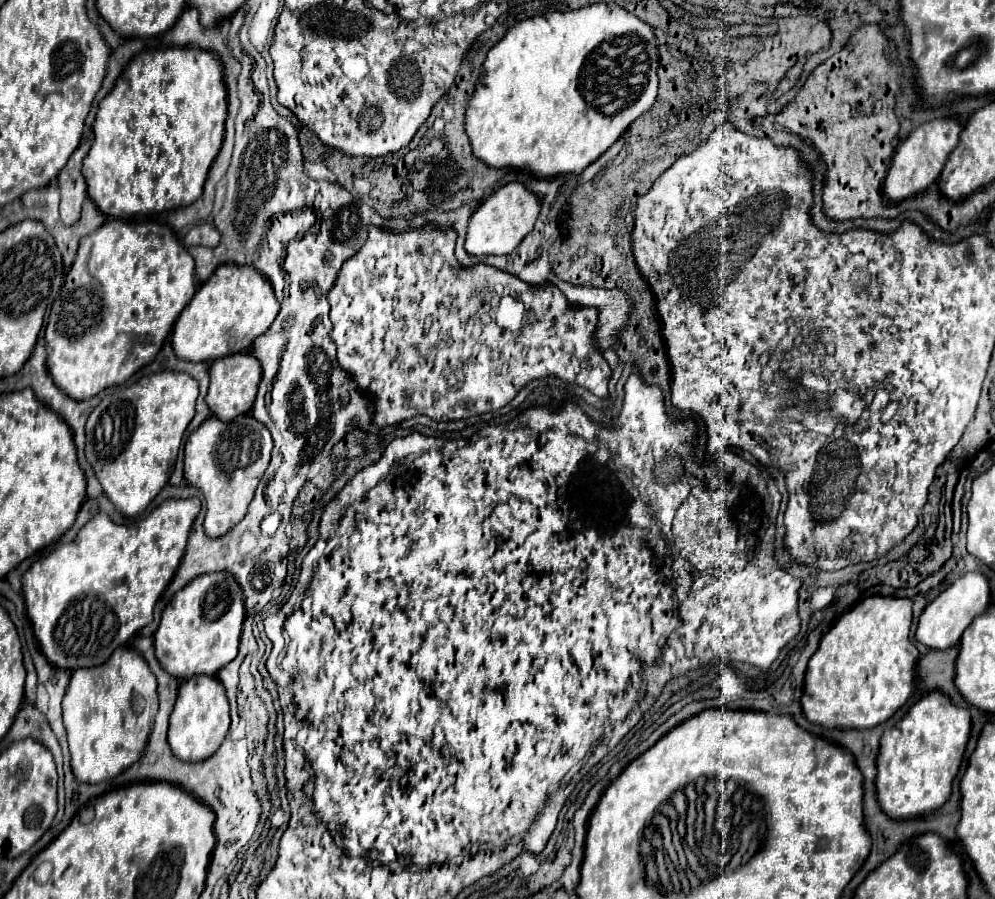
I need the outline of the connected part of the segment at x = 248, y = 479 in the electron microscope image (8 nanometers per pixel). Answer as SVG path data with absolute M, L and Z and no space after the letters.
M241 414L233 422L221 422L211 416L189 434L185 444L185 480L205 496L207 514L203 528L207 536L219 538L243 520L255 488L269 466L271 448L273 440L269 430L251 414Z

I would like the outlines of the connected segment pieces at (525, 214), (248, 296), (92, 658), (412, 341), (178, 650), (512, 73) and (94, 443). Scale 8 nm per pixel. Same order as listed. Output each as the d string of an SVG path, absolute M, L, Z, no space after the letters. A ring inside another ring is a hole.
M509 182L485 198L469 218L465 250L471 256L509 254L531 232L539 216L539 200L521 182Z
M223 264L203 282L193 300L181 312L173 326L171 344L181 360L211 362L235 352L243 352L251 342L265 334L279 312L279 302L269 280L251 266Z
M183 498L183 500L165 500L161 506L157 506L149 516L145 516L143 520L139 520L137 524L115 524L107 514L97 514L93 516L77 534L77 538L69 544L63 544L59 546L55 552L51 552L49 556L37 560L25 574L23 574L23 596L25 596L25 608L27 608L27 616L29 620L33 622L33 634L39 642L39 648L41 652L45 654L45 658L55 664L57 668L63 668L63 670L77 670L77 668L93 668L93 666L101 666L109 660L109 656L113 654L115 648L127 644L127 640L131 636L135 636L143 626L147 626L151 620L153 620L153 606L157 602L157 598L161 596L161 592L167 588L167 584L171 582L181 558L183 558L183 552L185 552L185 544L187 544L187 538L189 538L189 530L191 530L191 524L193 520L197 518L201 510L201 502L199 498Z
M427 226L409 232L383 232L371 228L367 244L343 264L335 286L327 294L333 320L331 336L337 344L339 364L353 376L363 392L373 396L373 422L377 426L397 424L417 414L427 414L433 420L455 420L495 412L509 404L529 380L549 374L565 382L577 382L593 390L595 396L607 398L611 368L593 340L597 324L595 308L575 308L567 304L567 298L555 286L525 286L519 280L513 282L511 274L499 268L491 270L485 264L463 268L453 250L455 230L435 230ZM481 284L503 284L503 294L513 292L519 296L533 314L533 318L527 318L531 324L517 332L501 330L495 322L497 296L493 300L489 292L481 294ZM453 348L465 350L455 358ZM471 386L475 386L473 404Z
M229 572L197 576L165 606L161 624L155 632L155 656L175 678L191 678L195 674L213 676L223 664L229 664L237 656L243 620L243 592Z
M599 2L579 10L547 12L541 16L521 20L489 50L483 62L483 80L477 82L475 92L469 98L469 106L465 114L465 130L471 140L473 156L491 168L521 168L539 178L555 178L559 174L579 174L583 172L583 168L587 168L587 164L599 158L629 128L633 120L637 120L641 114L645 114L653 106L657 98L657 66L659 66L657 42L651 26L639 20L637 16L629 14L627 10L623 10L615 2L609 2L609 4Z
M157 372L143 376L139 382L131 384L121 392L107 394L87 418L87 440L85 458L93 466L103 492L109 496L113 506L123 516L135 516L147 508L147 504L161 492L169 482L175 466L175 458L185 434L187 424L195 416L195 400L199 394L199 384L185 372Z

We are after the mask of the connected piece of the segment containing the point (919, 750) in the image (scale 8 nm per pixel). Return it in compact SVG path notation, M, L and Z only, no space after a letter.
M941 692L923 696L901 722L885 730L877 758L877 802L893 820L907 820L941 808L949 794L951 782L959 772L965 744L969 740L971 716L957 708Z

